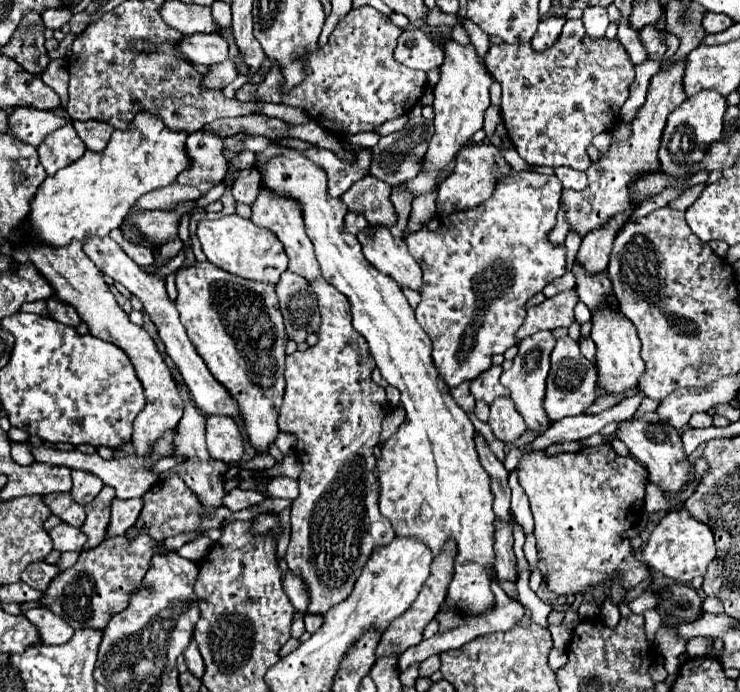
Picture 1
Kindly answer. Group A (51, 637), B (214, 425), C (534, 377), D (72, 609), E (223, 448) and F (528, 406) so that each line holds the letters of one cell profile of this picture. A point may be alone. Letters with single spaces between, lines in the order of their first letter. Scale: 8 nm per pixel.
A
B E
C F
D

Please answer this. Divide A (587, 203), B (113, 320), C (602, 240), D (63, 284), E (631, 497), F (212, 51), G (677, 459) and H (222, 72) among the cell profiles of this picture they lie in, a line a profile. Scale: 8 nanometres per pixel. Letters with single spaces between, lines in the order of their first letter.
A
B D
C
E
F
G
H

